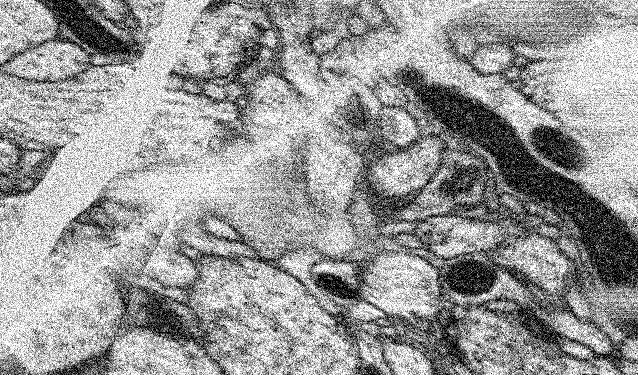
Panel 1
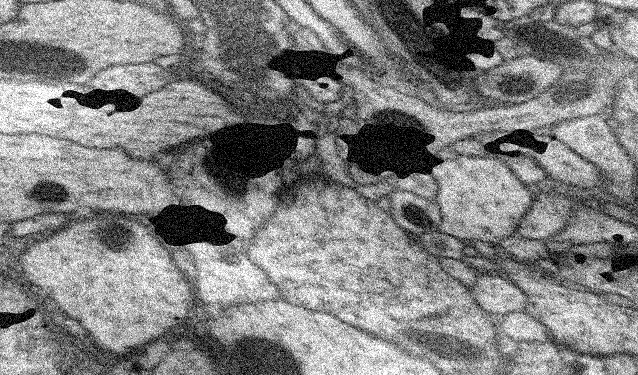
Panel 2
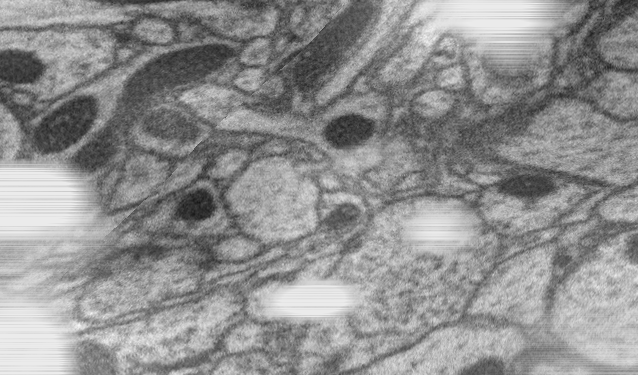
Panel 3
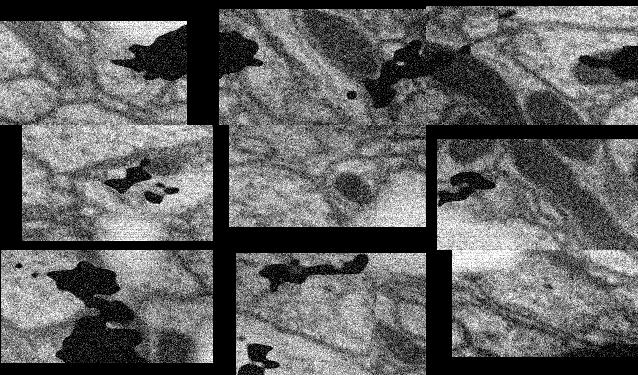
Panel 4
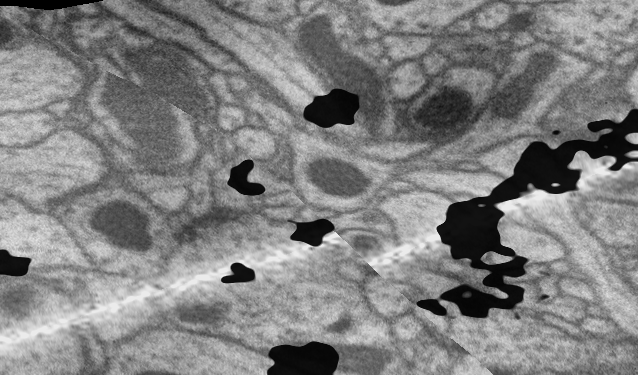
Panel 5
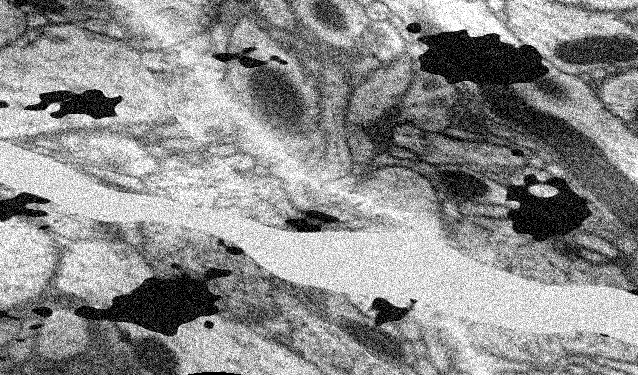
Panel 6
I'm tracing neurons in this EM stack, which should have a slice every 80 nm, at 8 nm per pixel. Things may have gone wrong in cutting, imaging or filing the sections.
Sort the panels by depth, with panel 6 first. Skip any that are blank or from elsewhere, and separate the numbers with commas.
6, 1, 4, 3, 2, 5

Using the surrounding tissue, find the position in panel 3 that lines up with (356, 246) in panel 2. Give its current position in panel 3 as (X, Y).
(412, 247)

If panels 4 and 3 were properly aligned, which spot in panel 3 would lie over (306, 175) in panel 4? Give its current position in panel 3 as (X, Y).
(379, 210)

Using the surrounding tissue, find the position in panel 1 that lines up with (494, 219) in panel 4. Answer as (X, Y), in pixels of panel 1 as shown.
(490, 237)

